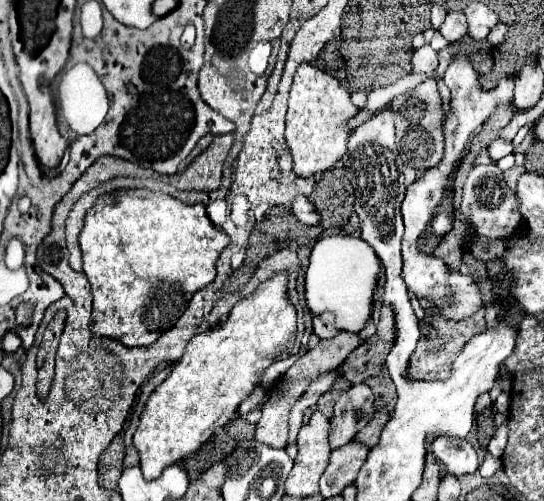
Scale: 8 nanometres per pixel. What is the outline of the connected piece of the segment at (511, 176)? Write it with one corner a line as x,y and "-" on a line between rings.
513,166
511,170
505,170
503,172
503,178
505,178
505,182
507,182
507,186
515,192
515,188
517,188
517,180
519,180
519,176
525,172
525,168
519,168
519,166

